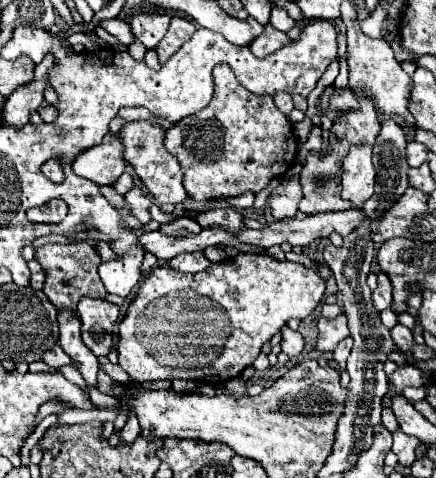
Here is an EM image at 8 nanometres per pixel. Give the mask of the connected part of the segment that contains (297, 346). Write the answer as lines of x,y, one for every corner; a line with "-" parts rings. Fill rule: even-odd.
284,325
280,333
282,333
282,341
280,341
282,351
284,351
288,357
296,357
296,355
302,351
302,347
304,347
302,335
300,335
298,331
290,329
288,325

